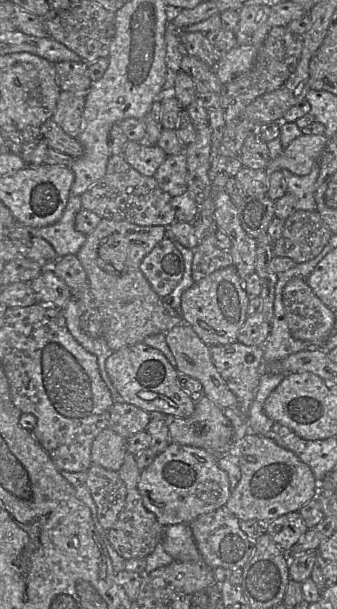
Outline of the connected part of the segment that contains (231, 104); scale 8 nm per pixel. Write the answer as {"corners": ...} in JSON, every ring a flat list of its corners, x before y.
{"corners":[[275,26,270,28,264,41,258,47,258,52,252,67,248,71,236,76,231,81,224,84,223,112,225,118,225,125,222,141,219,147,219,154,226,156,227,158,240,159,240,151,244,144,245,139,250,133,257,132,251,131,251,127,249,127,249,123,245,119,244,111,246,107,259,96,262,96,266,93,270,93,280,88,287,81,287,79,295,69,295,66,300,58,303,43,304,43,303,34,297,34,291,31,287,26]]}

